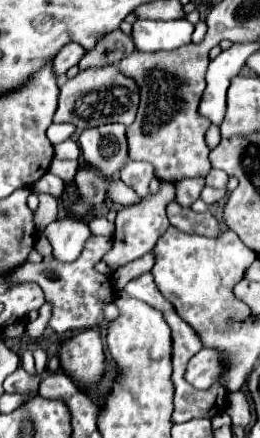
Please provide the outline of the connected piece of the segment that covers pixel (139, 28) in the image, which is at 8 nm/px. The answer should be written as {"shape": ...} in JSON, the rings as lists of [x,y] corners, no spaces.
{"shape":[[[187,19],[135,21],[133,41],[139,51],[171,51],[191,43],[193,25]]]}

